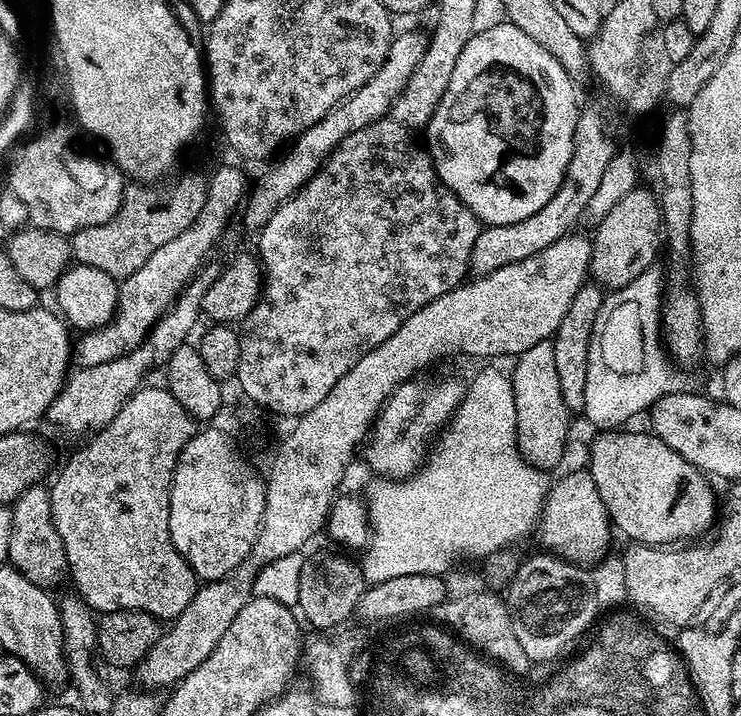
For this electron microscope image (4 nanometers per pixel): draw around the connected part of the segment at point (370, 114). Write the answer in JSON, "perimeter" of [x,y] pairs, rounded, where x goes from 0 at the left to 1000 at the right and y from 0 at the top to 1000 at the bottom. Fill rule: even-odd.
{"perimeter":[[[536,43],[521,75],[521,87],[510,92],[510,103],[505,103],[505,109],[499,109],[494,120],[478,126],[478,131],[472,131],[460,145],[451,148],[451,154],[445,154],[440,165],[424,170],[424,176],[402,187],[398,196],[387,203],[389,214],[379,223],[368,222],[360,230],[363,235],[347,249],[345,258],[341,263],[339,258],[327,286],[331,316],[341,321],[355,318],[356,311],[367,303],[370,293],[375,293],[378,285],[386,284],[404,263],[418,254],[418,249],[424,249],[433,229],[459,200],[472,193],[472,187],[478,187],[480,182],[489,182],[491,176],[499,176],[502,170],[510,170],[510,165],[520,162],[526,148],[532,148],[532,142],[543,131],[548,115],[553,115],[576,67],[578,50],[574,46]]]}

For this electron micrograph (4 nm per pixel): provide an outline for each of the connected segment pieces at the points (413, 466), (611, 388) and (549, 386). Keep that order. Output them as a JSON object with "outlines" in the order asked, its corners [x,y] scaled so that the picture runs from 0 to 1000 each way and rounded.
{"outlines":[[[[557,528],[537,538],[518,563],[511,581],[507,582],[507,591],[499,599],[494,624],[490,627],[491,642],[507,658],[509,666],[540,670],[561,661],[575,641],[586,610],[615,580],[615,570],[629,546],[628,538],[615,531],[578,531],[574,536],[565,536],[564,532],[565,529]]],[[[885,377],[861,383],[856,394],[842,402],[822,406],[815,415],[815,426],[804,446],[802,473],[796,483],[796,500],[791,520],[791,561],[787,585],[806,592],[810,601],[831,601],[862,575],[873,577],[880,566],[906,547],[924,546],[923,525],[910,513],[900,490],[893,485],[893,415],[899,395]]],[[[744,475],[726,478],[726,483],[715,483],[702,497],[695,499],[692,514],[688,514],[691,538],[694,539],[694,573],[696,574],[696,616],[699,630],[715,651],[746,656],[761,642],[761,630],[767,626],[767,585],[769,577],[764,561],[758,561],[758,545],[753,541],[753,517],[748,511],[748,483]]]]}

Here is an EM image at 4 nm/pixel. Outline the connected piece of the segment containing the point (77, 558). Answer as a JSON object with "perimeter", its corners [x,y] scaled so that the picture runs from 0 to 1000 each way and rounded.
{"perimeter":[[[194,539],[185,545],[167,563],[165,573],[159,573],[157,582],[142,598],[128,605],[117,616],[120,620],[115,626],[105,627],[88,645],[86,655],[81,659],[81,666],[72,676],[67,676],[70,690],[67,707],[73,718],[73,735],[78,740],[78,751],[84,751],[84,763],[89,768],[89,779],[92,781],[90,803],[94,806],[94,810],[97,804],[99,813],[103,814],[101,825],[127,856],[201,855],[204,860],[209,860],[217,869],[231,869],[238,865],[240,858],[246,858],[246,852],[251,852],[251,846],[256,846],[256,835],[262,835],[267,820],[267,806],[262,802],[259,792],[251,785],[251,779],[246,779],[246,774],[240,774],[240,768],[229,751],[229,684],[232,683],[232,663],[238,655],[238,647],[243,638],[244,628],[251,623],[254,613],[259,610],[262,584],[251,573],[246,573],[246,561],[240,561],[240,556],[235,556],[235,550],[229,550],[225,541],[200,541]]]}

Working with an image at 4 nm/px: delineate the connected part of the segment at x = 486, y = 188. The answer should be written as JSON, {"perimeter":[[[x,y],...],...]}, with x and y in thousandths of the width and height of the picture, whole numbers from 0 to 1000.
{"perimeter":[[[676,31],[664,34],[660,39],[649,38],[642,49],[634,53],[634,59],[629,59],[629,70],[623,70],[618,88],[613,91],[607,120],[602,120],[602,131],[596,131],[578,172],[575,205],[591,249],[655,314],[692,313],[704,310],[704,304],[715,304],[715,299],[726,299],[726,293],[731,293],[731,288],[737,288],[737,282],[748,277],[753,260],[758,260],[758,249],[764,243],[764,232],[769,232],[769,215],[775,209],[775,182],[784,159],[784,152],[777,151],[777,123],[772,117],[776,117],[773,108],[768,106],[764,98],[758,98],[753,81],[731,70],[731,64],[721,59],[721,53],[714,53],[692,34]]]}

